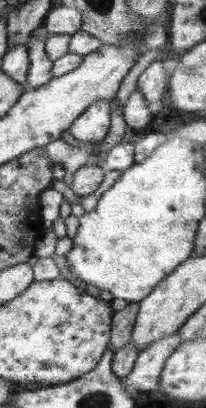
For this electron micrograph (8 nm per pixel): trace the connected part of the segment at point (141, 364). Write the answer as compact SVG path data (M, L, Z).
M179 332L162 338L138 353L133 369L125 376L124 384L136 386L139 392L158 389L158 382L167 358L182 343Z

